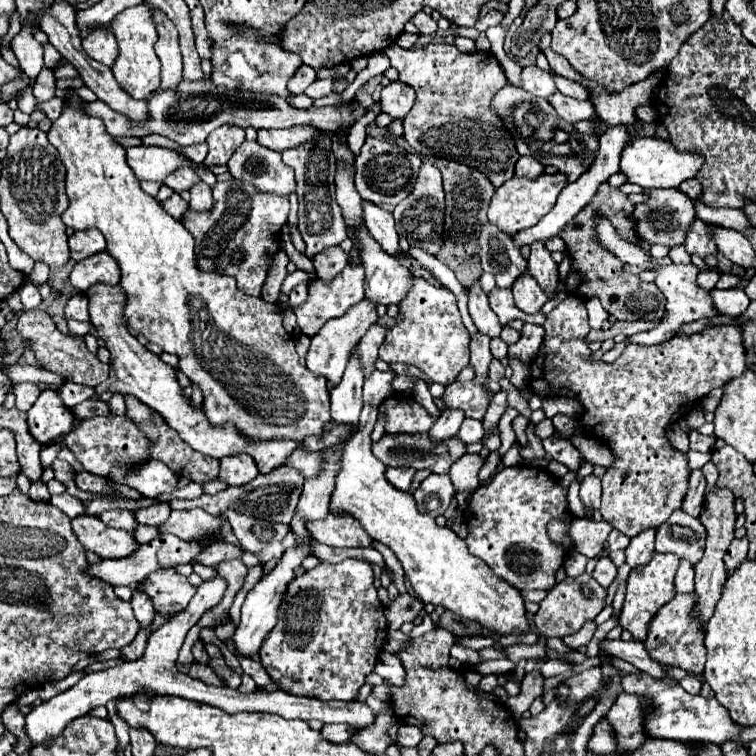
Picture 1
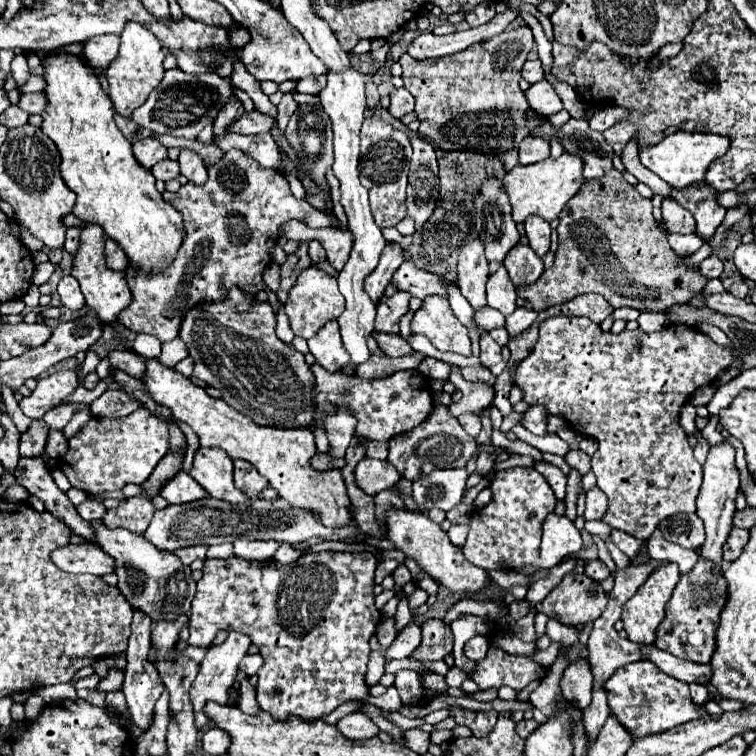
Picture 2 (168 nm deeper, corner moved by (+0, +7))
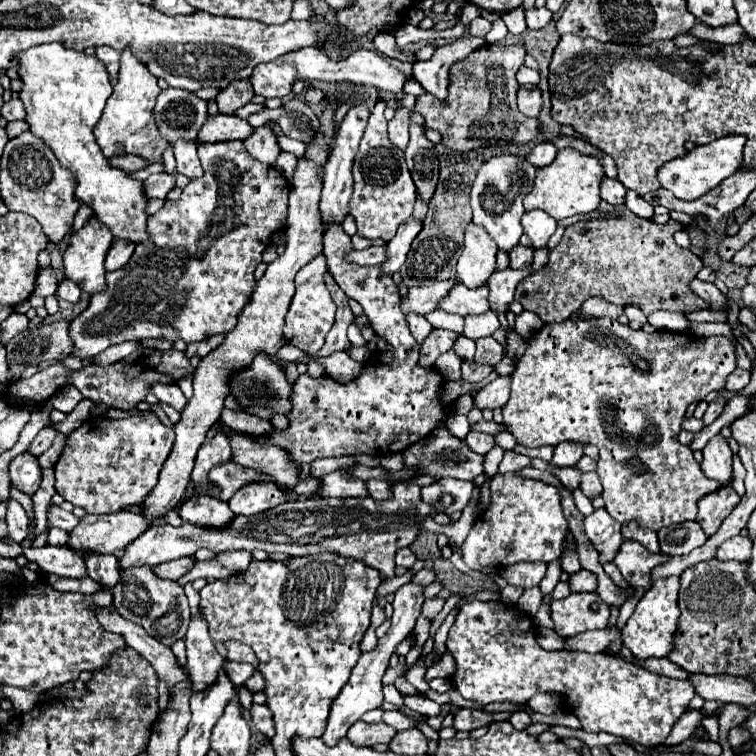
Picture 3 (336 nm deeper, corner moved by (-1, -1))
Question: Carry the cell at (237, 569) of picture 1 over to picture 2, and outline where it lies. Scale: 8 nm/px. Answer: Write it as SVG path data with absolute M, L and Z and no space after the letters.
M219 544L207 548L207 558L231 558L233 556L233 544Z

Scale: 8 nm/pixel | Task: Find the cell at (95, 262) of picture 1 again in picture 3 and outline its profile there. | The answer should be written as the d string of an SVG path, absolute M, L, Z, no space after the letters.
M114 240L112 248L108 250L106 256L106 270L118 270L122 266L126 266L126 262L130 260L130 256L134 254L134 244L130 244L128 240Z

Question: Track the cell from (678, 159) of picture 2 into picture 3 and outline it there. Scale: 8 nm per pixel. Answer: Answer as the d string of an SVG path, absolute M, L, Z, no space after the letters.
M726 136L704 146L696 146L688 150L684 156L678 156L662 164L662 168L658 168L658 182L662 184L662 188L672 190L674 196L680 200L696 200L710 192L712 188L716 188L724 178L732 176L740 168L744 142L746 142L744 136Z

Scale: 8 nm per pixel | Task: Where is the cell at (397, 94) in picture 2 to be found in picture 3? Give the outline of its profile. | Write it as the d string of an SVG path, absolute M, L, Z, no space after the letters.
M398 108L396 116L388 122L388 134L390 134L390 140L402 150L408 144L408 126L410 126L410 110Z

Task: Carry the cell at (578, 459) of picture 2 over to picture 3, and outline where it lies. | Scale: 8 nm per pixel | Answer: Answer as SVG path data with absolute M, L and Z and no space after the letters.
M584 472L582 480L580 480L580 490L588 496L588 498L596 498L602 492L602 484L598 480L596 472Z

